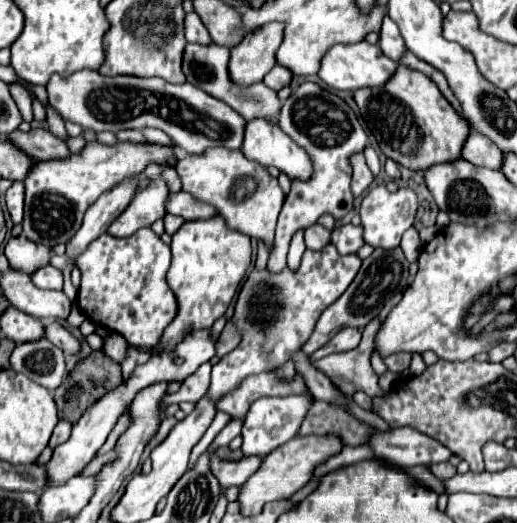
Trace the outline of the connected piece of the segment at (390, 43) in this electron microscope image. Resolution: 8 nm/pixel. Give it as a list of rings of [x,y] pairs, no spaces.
[[[386,16],[384,18],[384,24],[382,24],[382,30],[380,30],[380,42],[378,42],[380,50],[390,56],[390,60],[394,62],[400,62],[400,58],[404,56],[404,52],[408,50],[402,36],[400,36],[400,30],[398,26]]]

